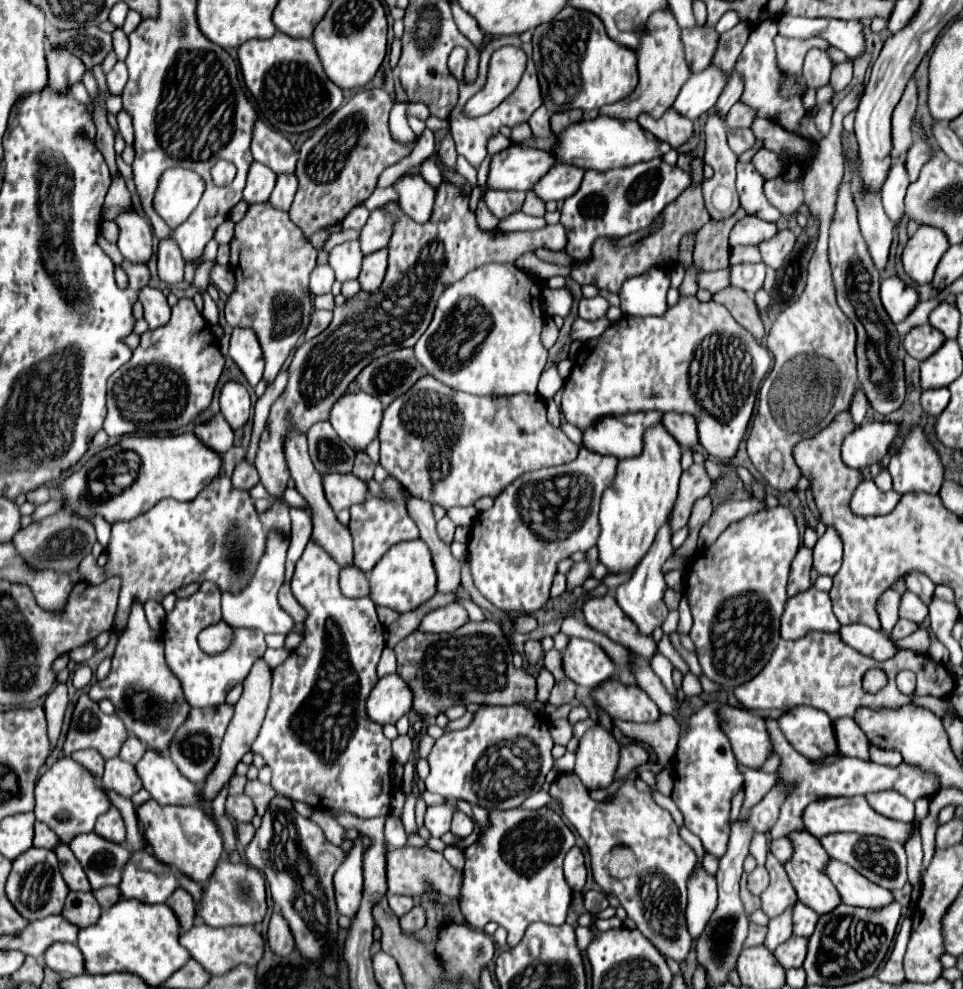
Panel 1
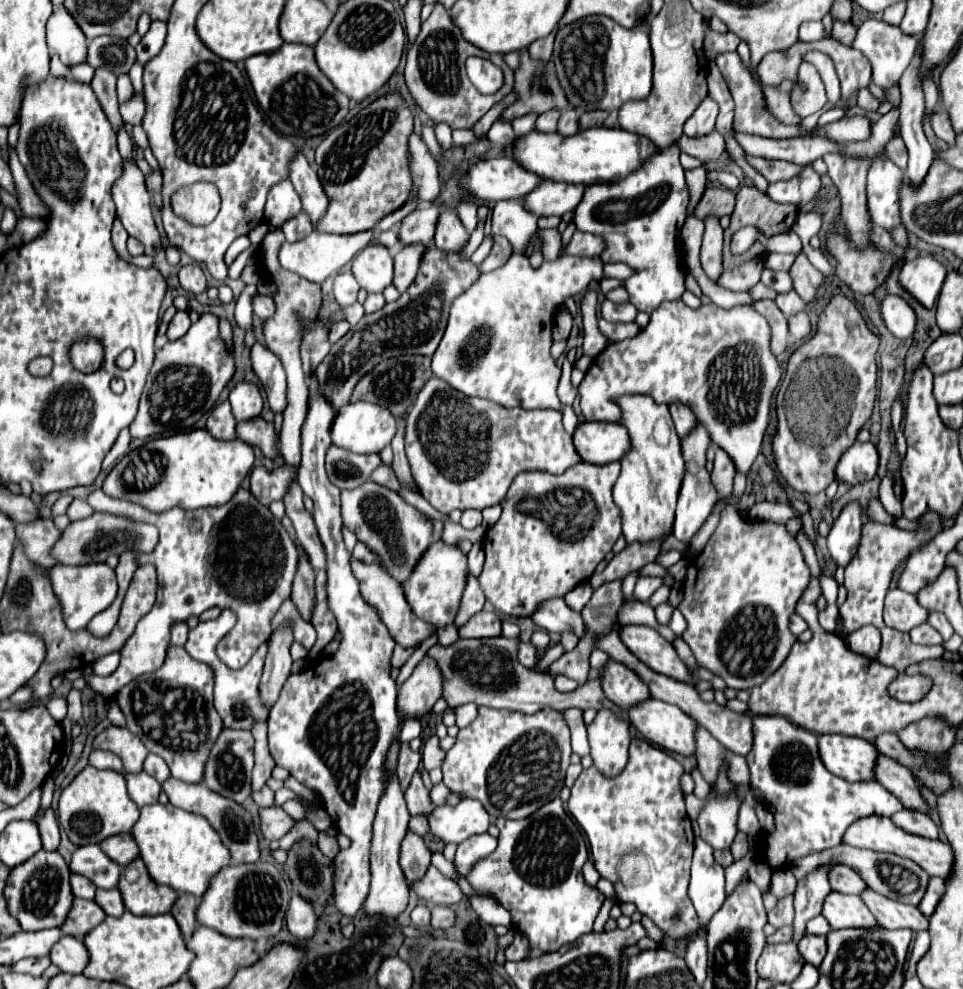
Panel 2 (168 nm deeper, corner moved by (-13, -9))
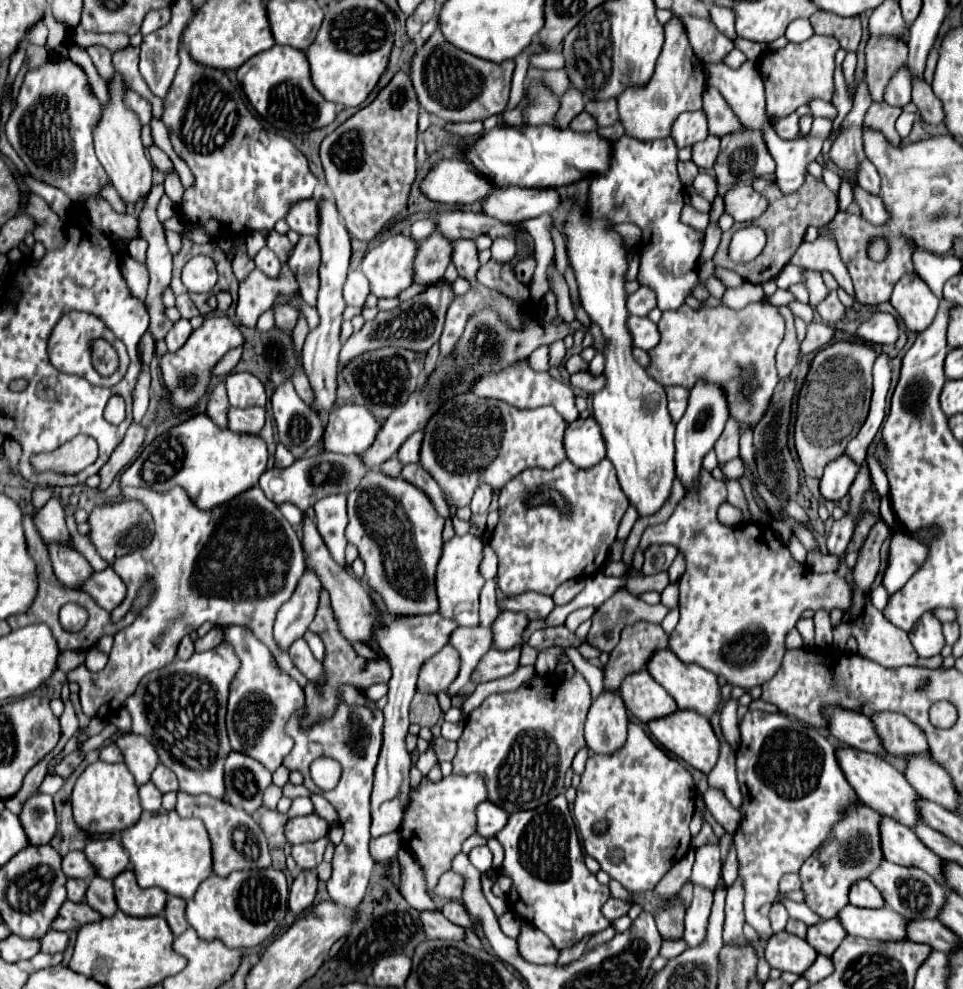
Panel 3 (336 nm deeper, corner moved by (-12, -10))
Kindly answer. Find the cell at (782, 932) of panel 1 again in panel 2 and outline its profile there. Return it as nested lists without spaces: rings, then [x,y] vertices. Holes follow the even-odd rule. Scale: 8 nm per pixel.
[[[835,863],[821,865],[799,881],[797,891],[793,895],[793,903],[795,903],[795,921],[793,921],[795,937],[793,937],[793,941],[799,941],[805,935],[805,923],[821,913],[825,895],[829,895],[829,891],[831,891],[829,871],[833,869],[833,865]]]

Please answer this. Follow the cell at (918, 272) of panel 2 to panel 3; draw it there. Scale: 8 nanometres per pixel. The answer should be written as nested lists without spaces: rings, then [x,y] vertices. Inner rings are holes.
[[[904,274],[894,286],[890,302],[914,332],[926,330],[938,310],[938,298],[918,274]]]

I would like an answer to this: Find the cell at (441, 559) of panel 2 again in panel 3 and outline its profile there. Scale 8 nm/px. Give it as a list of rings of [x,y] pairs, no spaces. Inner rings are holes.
[[[470,534],[454,536],[450,542],[444,542],[442,556],[436,570],[436,596],[438,596],[438,614],[450,618],[460,626],[478,626],[478,594],[484,586],[484,578],[478,572],[482,560],[482,542]]]

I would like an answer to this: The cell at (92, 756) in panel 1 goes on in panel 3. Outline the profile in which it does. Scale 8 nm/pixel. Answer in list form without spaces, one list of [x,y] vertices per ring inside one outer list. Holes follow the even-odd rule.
[[[110,744],[106,748],[100,750],[100,760],[102,762],[122,762],[122,756],[120,756],[120,750],[116,748],[116,744]]]

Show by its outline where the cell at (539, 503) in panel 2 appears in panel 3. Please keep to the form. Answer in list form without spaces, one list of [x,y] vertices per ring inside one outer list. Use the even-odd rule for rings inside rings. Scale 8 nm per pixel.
[[[570,460],[552,470],[524,470],[500,490],[500,520],[488,542],[498,556],[498,588],[508,598],[524,592],[550,596],[566,580],[596,574],[626,510],[628,500],[620,492],[610,460],[592,470],[578,468]]]

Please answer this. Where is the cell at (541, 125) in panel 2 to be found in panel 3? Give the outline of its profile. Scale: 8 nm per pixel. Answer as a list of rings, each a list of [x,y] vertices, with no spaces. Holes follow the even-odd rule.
[[[568,88],[562,96],[560,96],[560,108],[554,116],[554,122],[558,128],[568,128],[570,120],[580,114],[584,110],[584,98],[580,96],[580,92],[576,92],[576,88]]]

